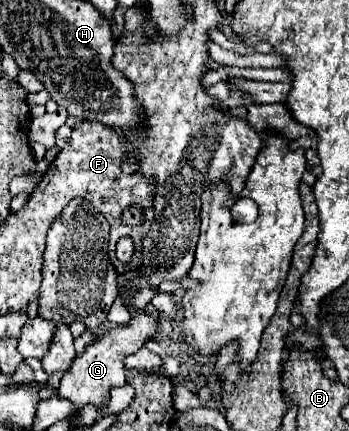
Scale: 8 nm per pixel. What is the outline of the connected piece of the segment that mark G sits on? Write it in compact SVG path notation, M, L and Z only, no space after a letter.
M137 312L131 316L131 320L123 326L109 328L107 332L93 338L89 346L85 346L85 352L73 360L69 376L61 378L59 396L69 398L75 402L77 410L85 404L97 404L103 406L109 398L109 390L117 386L125 386L125 358L135 354L147 340L155 338L161 332L161 324L157 316L151 316L149 312Z

